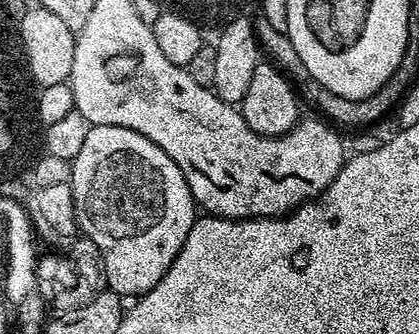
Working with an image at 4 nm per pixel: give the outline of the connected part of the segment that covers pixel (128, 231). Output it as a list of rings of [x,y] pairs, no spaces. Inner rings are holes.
[[[89,125],[86,132],[86,141],[82,143],[82,149],[79,150],[78,156],[72,159],[71,164],[72,181],[70,185],[74,196],[74,204],[76,205],[78,230],[81,235],[85,234],[88,237],[85,239],[100,251],[100,260],[104,264],[104,280],[107,289],[113,290],[114,293],[121,296],[127,296],[127,294],[139,296],[148,293],[166,276],[170,264],[174,264],[182,244],[186,244],[186,236],[190,232],[192,223],[198,217],[198,207],[196,201],[192,198],[190,188],[186,184],[186,176],[178,168],[178,164],[174,164],[174,160],[170,160],[170,156],[166,156],[166,152],[162,152],[162,148],[158,148],[158,144],[154,144],[146,136],[142,136],[130,128],[122,128],[121,126]]]

